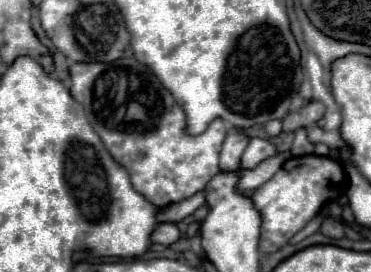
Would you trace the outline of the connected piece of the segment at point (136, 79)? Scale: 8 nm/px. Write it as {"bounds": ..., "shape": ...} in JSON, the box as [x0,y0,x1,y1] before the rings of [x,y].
{"bounds":[70,58,226,208],"shape":[[[120,58],[112,64],[74,64],[70,76],[70,94],[84,106],[86,118],[106,150],[128,170],[134,190],[154,206],[164,208],[192,198],[220,172],[218,156],[226,136],[226,122],[216,118],[204,134],[188,134],[184,110],[174,104],[172,94],[160,86],[156,74],[136,62],[136,58]]]}

